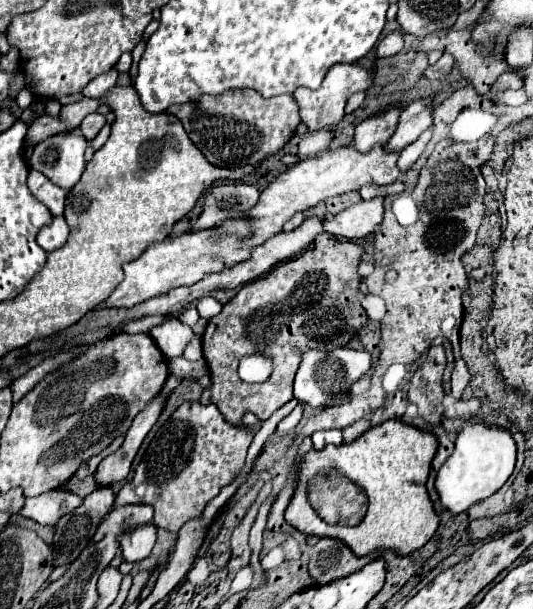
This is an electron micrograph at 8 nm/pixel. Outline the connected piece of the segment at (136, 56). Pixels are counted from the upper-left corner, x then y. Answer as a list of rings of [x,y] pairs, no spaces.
[[[141,40],[132,51],[132,58],[133,58],[132,69],[129,70],[130,72],[129,74],[132,79],[134,79],[134,75],[137,75],[138,63],[142,57],[142,54],[144,53],[145,47],[146,41]]]

